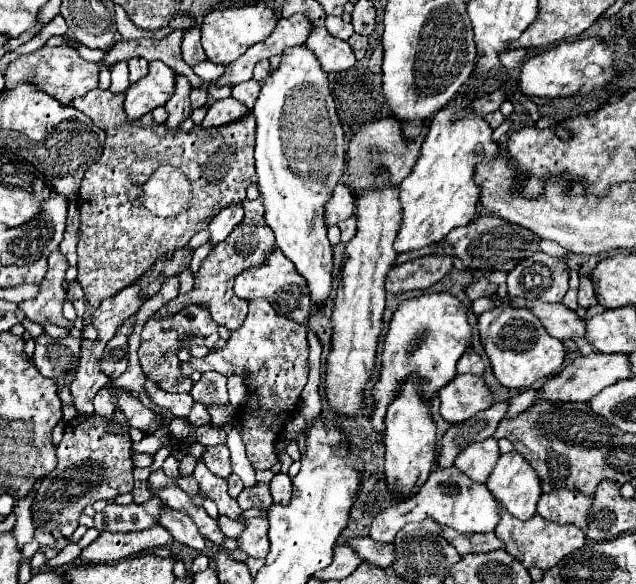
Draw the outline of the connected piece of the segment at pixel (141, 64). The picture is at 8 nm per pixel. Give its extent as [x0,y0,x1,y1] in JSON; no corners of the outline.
[129,57,147,83]

